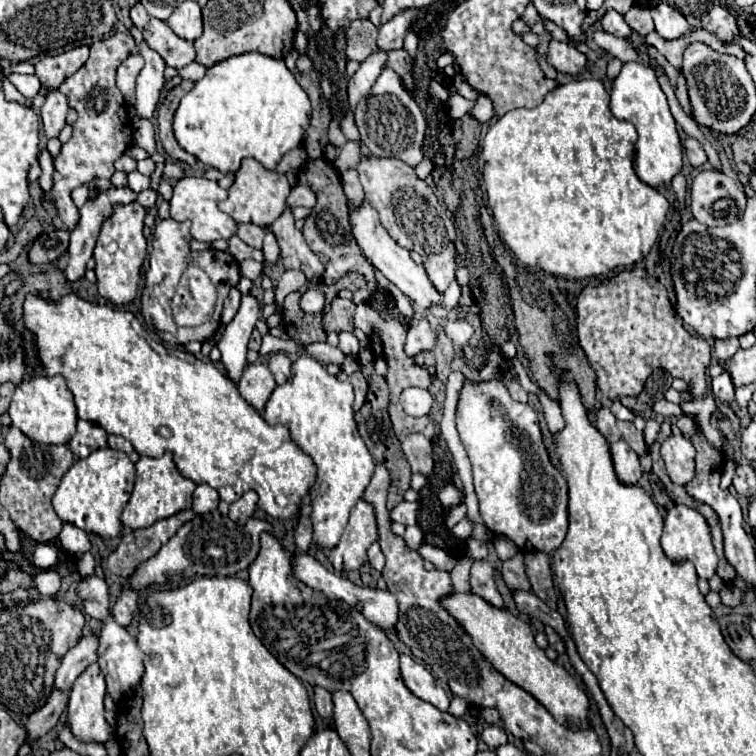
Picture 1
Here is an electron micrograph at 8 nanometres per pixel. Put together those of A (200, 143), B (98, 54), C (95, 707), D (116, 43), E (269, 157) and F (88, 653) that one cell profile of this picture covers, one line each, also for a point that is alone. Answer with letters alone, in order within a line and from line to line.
A E
B D
C
F

